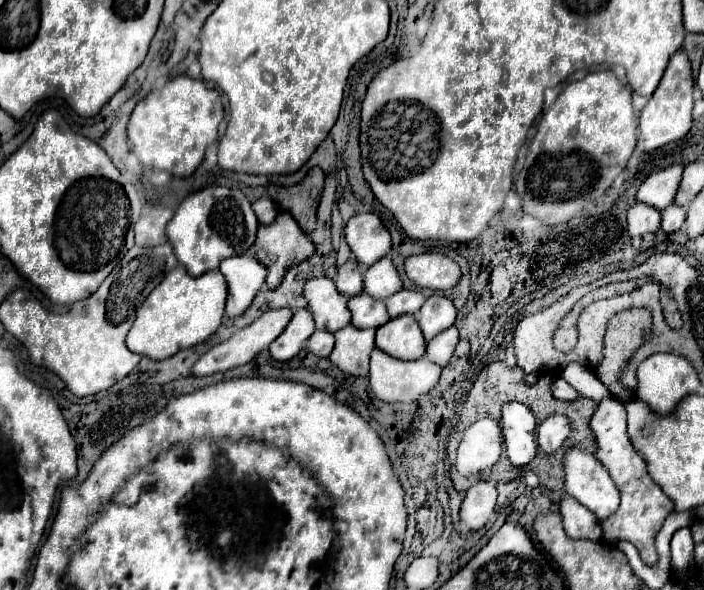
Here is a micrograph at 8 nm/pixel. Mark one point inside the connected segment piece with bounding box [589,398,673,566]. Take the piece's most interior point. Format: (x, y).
(638, 519)

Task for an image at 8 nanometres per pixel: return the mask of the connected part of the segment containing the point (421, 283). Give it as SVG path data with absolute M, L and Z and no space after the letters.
M435 252L409 256L405 260L405 272L415 286L431 290L449 290L461 280L461 268L457 262Z

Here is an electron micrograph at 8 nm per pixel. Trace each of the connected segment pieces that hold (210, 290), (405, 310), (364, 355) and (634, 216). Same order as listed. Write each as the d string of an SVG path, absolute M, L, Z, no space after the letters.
M183 266L173 268L137 310L137 320L127 334L127 348L151 360L165 360L179 350L197 346L217 332L225 314L227 286L219 270L193 278Z
M401 290L393 294L389 300L385 300L385 304L387 304L387 312L391 318L403 316L403 314L415 316L417 310L425 304L425 296L417 290Z
M351 324L335 332L335 348L329 360L351 376L367 376L369 354L375 348L375 330L359 330Z
M635 202L627 214L627 232L629 236L641 236L647 232L657 232L661 224L661 212L643 202Z

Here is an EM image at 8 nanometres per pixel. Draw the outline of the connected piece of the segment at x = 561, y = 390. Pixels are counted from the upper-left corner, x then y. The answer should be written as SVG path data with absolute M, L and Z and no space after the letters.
M555 378L555 382L553 382L553 396L559 398L559 400L567 400L567 402L573 402L573 400L581 398L579 392L573 386L569 386L563 378Z

